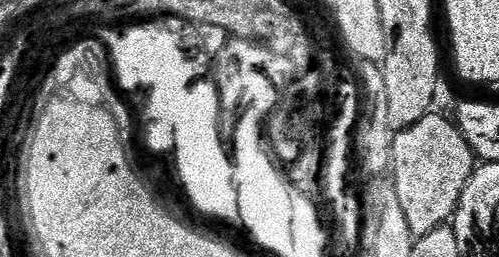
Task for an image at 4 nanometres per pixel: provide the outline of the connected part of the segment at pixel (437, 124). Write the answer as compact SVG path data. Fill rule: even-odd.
M431 111L411 127L394 132L391 180L395 195L399 195L399 207L403 207L407 227L411 227L414 238L435 231L452 218L474 168L473 148L467 139L463 139L456 124L450 118L448 121L440 117L437 111Z

